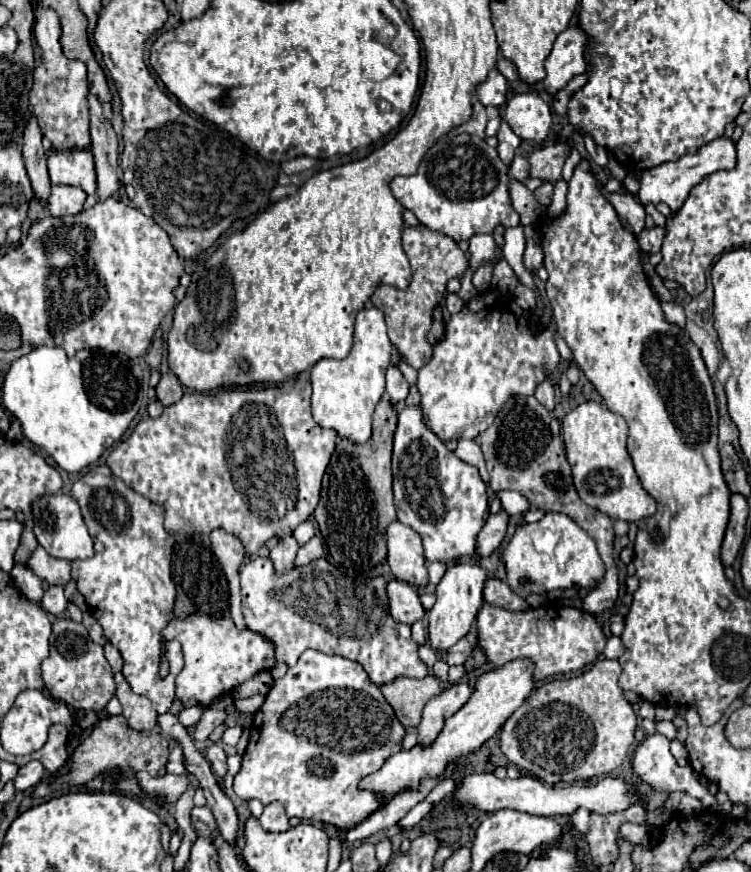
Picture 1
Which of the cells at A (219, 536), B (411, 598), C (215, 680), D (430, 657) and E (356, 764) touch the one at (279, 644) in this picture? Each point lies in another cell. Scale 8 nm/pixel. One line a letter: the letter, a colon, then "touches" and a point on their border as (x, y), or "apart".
A: touches (240, 599)
B: touches (389, 608)
C: touches (266, 639)
D: touches (422, 660)
E: touches (339, 656)

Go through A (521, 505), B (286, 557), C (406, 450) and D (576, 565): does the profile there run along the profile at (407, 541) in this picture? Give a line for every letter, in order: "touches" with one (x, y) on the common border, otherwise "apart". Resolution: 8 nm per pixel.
A: apart
B: apart
C: touches (419, 536)
D: apart

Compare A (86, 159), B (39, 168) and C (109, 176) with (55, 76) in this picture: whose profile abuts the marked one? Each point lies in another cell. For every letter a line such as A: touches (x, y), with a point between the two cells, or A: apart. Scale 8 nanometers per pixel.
A: touches (69, 149)
B: touches (37, 124)
C: touches (89, 121)

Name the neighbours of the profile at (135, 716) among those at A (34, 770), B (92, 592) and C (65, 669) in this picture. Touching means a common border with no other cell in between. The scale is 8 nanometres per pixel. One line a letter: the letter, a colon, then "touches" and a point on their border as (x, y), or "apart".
A: apart
B: touches (139, 694)
C: touches (114, 683)

